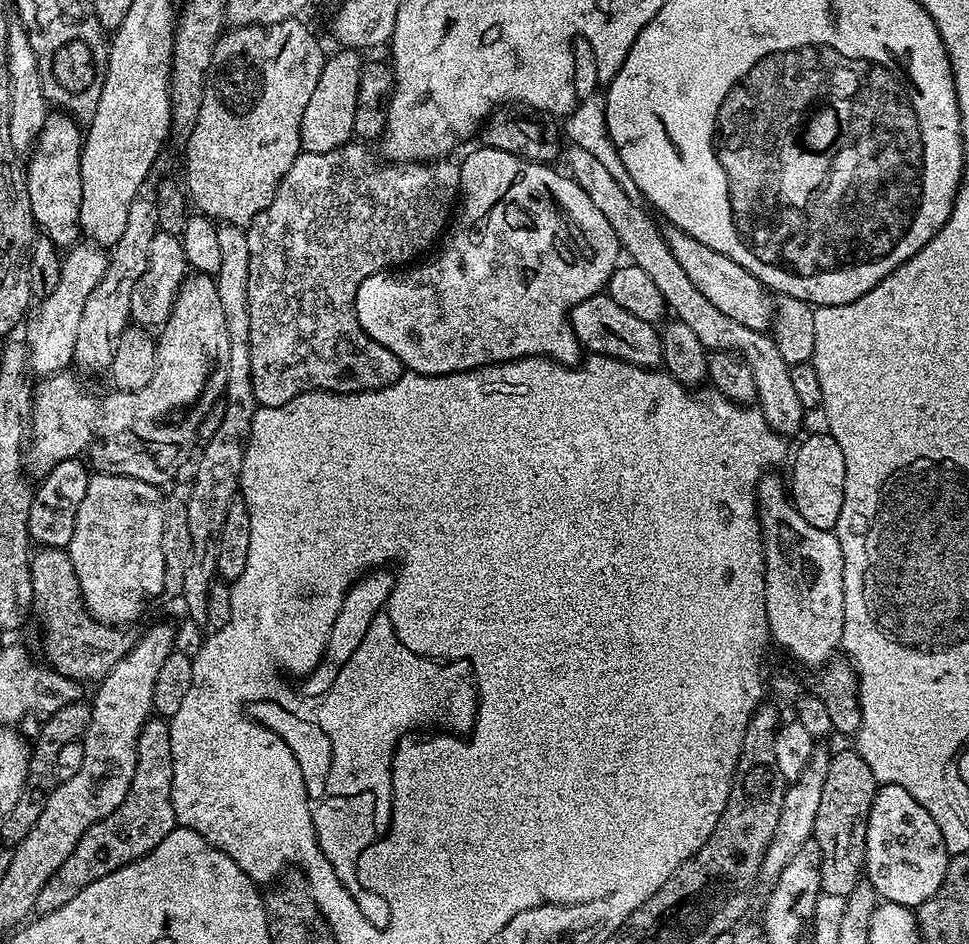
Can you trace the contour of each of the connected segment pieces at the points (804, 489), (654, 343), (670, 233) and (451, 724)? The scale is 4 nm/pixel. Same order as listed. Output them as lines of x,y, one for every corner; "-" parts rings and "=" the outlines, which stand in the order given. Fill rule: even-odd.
816,432
808,436
797,448
794,448
792,462
792,480
790,476
790,495
792,505
810,522
810,526
818,526
818,530
833,531
838,522
838,514
842,514
844,487
846,486
846,458
842,458
842,446
838,446
833,433
=
606,294
591,296
578,302
578,306
574,306
570,313
570,323
581,349
589,353
618,358
636,368
649,370
661,363
660,332
653,325
642,322
642,318
634,318
630,310
618,306
618,302
614,302
=
665,227
663,234
664,241
670,246
674,258
678,258
678,266
686,270
690,282
698,286
698,291
717,310
722,310
722,314
734,318
734,322
739,322
741,326
750,326
750,330
767,333
771,329
774,300
769,289
761,284
758,277
750,274
750,270
738,266
738,262
726,258
726,254
718,254
718,250
710,250
710,246
702,246
702,242
690,238
690,234
686,234
680,228
=
387,611
379,612
366,630
366,638
358,650
350,654
350,662
336,675
340,684
356,684
364,696
364,716
384,718
382,726
388,734
388,750
396,750
403,736
417,728
443,730
445,733
466,732
475,706
475,678
466,660
441,662
419,656
415,647
400,640
394,632

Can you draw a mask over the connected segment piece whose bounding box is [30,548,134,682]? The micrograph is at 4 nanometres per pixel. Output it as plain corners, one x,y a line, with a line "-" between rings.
40,548
33,551
30,556
32,565
32,602
35,611
40,611
44,619
44,654
48,658
47,663
58,674
62,674
71,680
81,682
99,682
122,662
122,658
129,652
134,643
134,636
120,626
102,624
88,612
84,606
82,590
78,586
78,574
74,574
74,562
70,562
67,551
63,548

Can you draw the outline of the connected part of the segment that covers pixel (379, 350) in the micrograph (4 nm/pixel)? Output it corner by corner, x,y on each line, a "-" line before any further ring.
349,142
342,148
326,150
326,154
301,151
290,166
288,173
280,179
280,185
270,202
270,206
266,206
266,210
262,210
262,214
255,216
251,224
247,225
246,231
249,238
250,374
253,380
254,398
261,408
282,406
283,403
290,402
292,398
303,392
351,393
378,390
398,382
398,378
402,374
400,360
394,358
394,354
390,354
390,350
386,350
386,346
374,342
374,338
370,338
366,334
366,330
362,330
356,313
358,287
372,274
415,261
419,257
416,256
419,252
426,251
432,243
435,245
441,239
442,233
450,223
454,205
458,200
460,164
452,158
441,158
415,164
380,162
380,165
376,165
375,158
365,148
367,147
363,143

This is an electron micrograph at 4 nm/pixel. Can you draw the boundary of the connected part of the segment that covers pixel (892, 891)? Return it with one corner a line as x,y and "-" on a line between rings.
880,784
870,806
864,847
864,871
877,897
884,902
919,909
942,886
949,859
948,843
942,838
938,822
930,818
930,810
910,790
897,784

